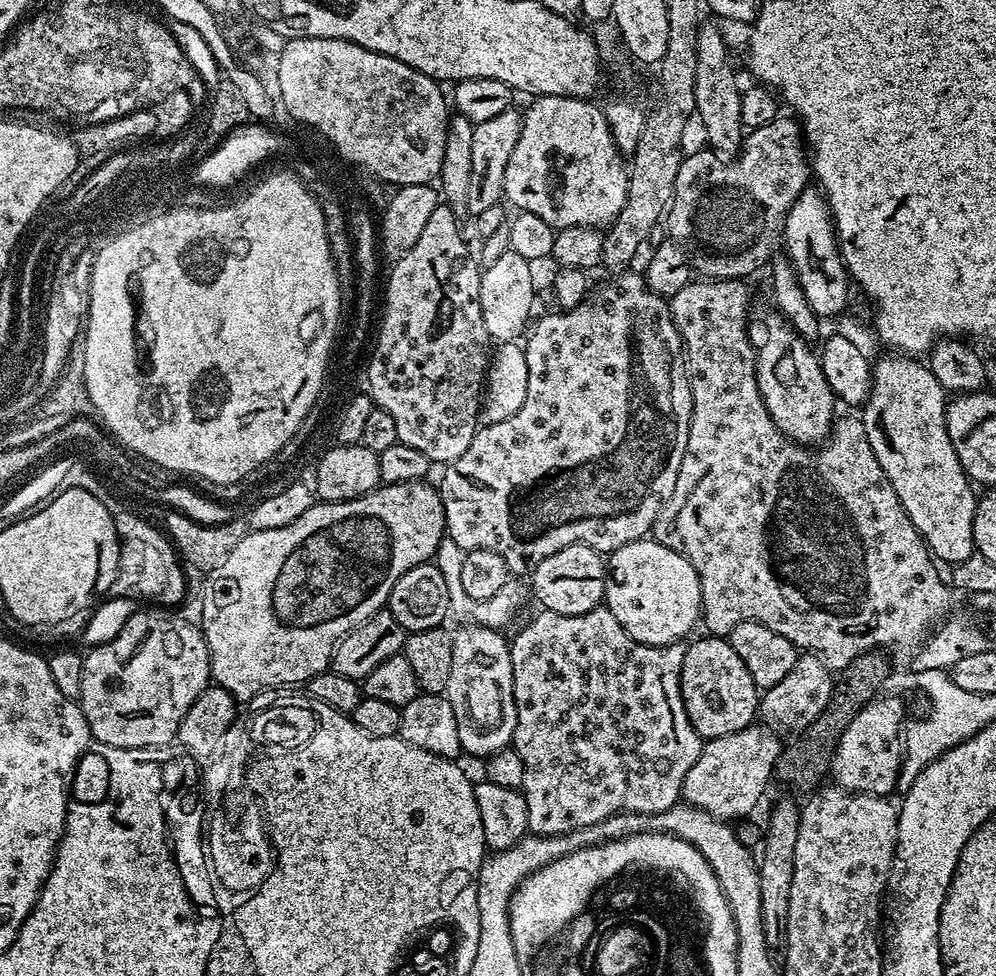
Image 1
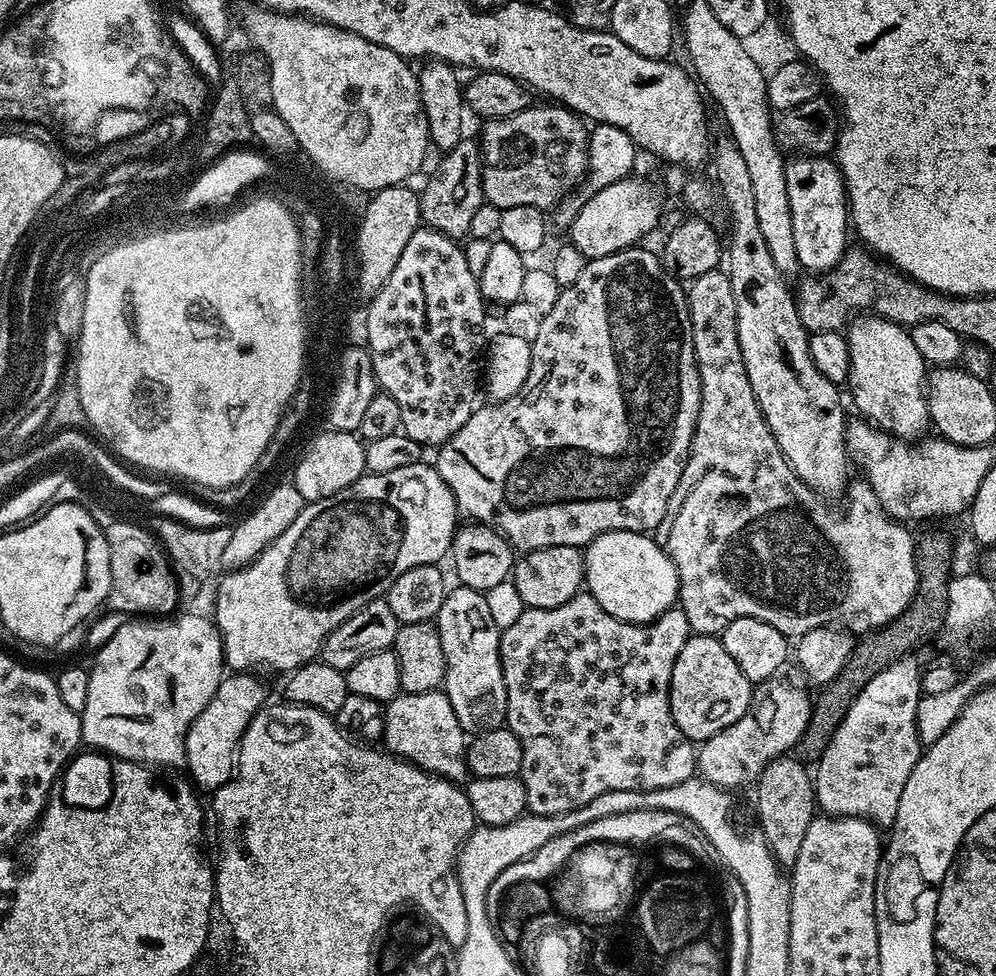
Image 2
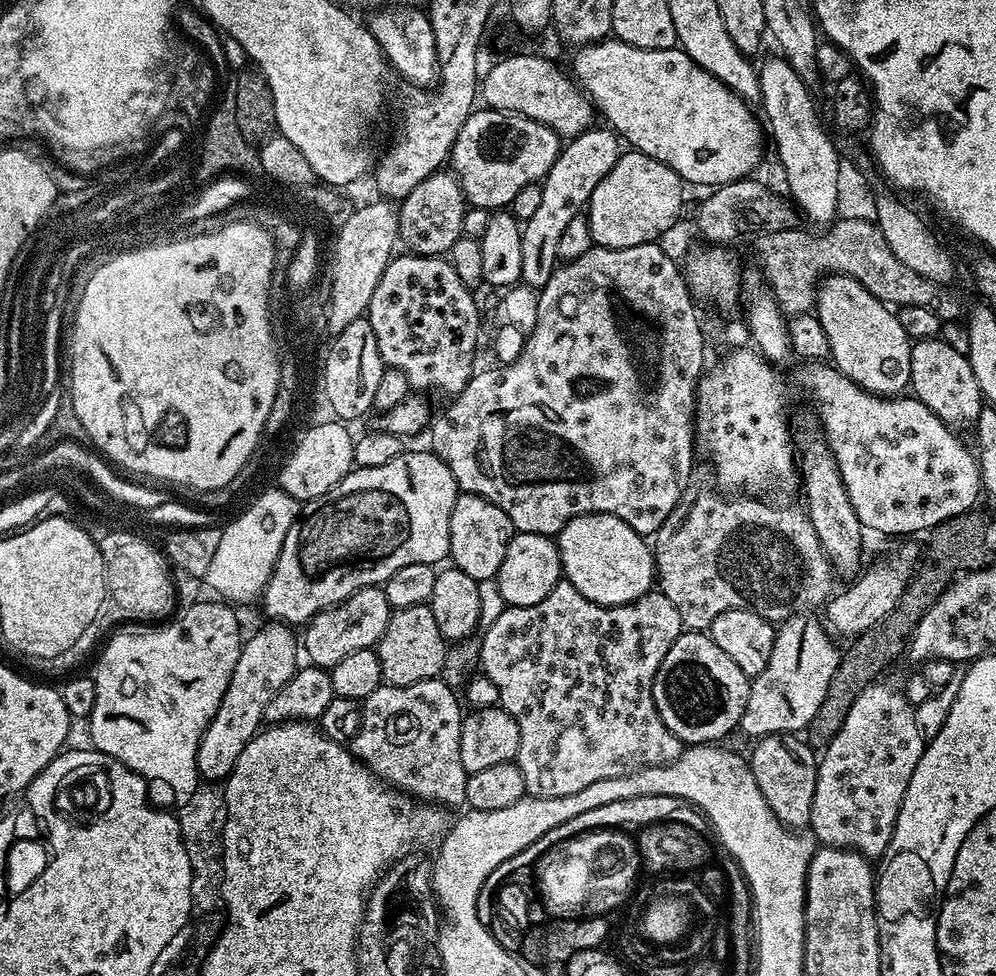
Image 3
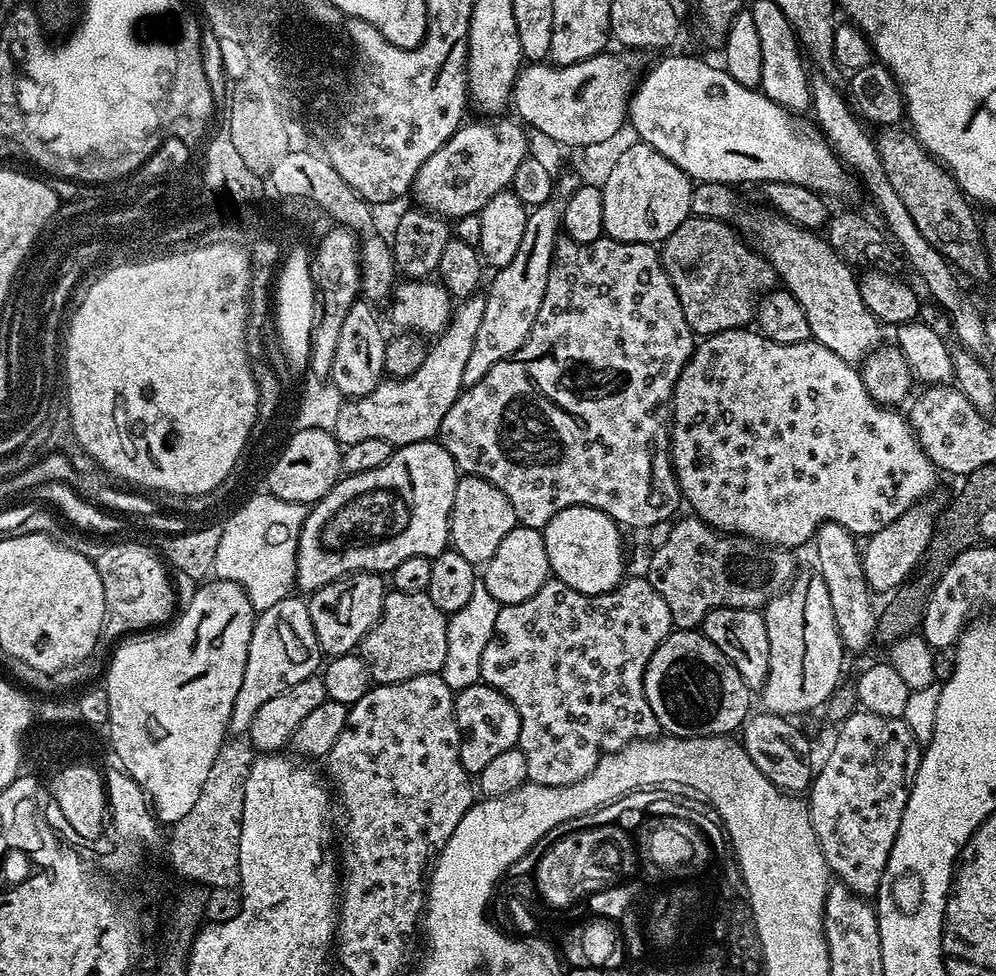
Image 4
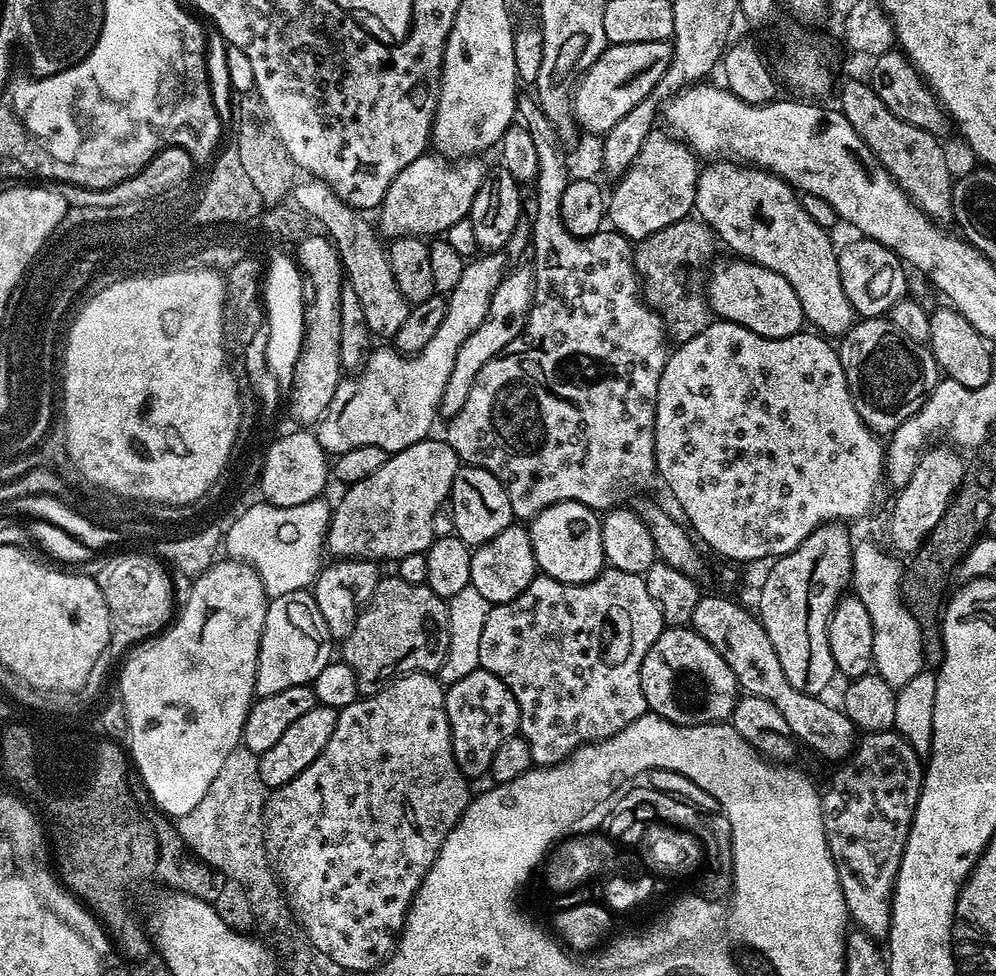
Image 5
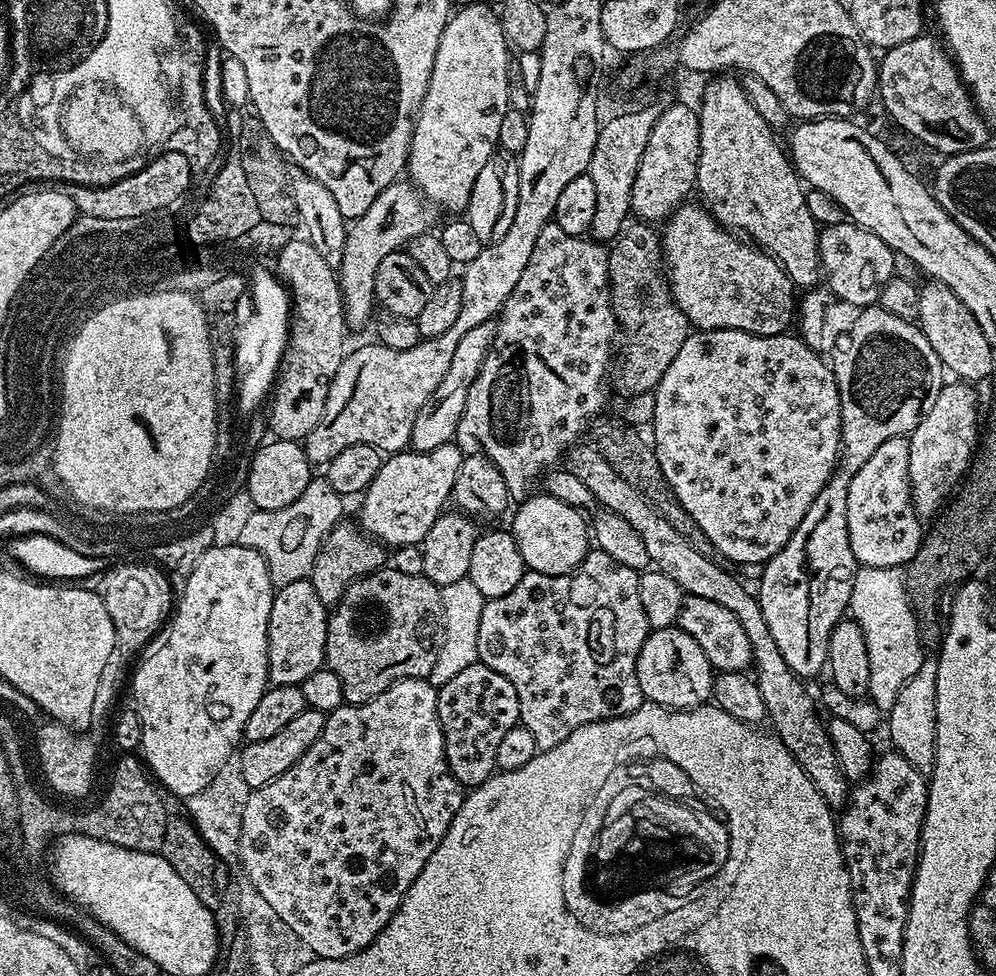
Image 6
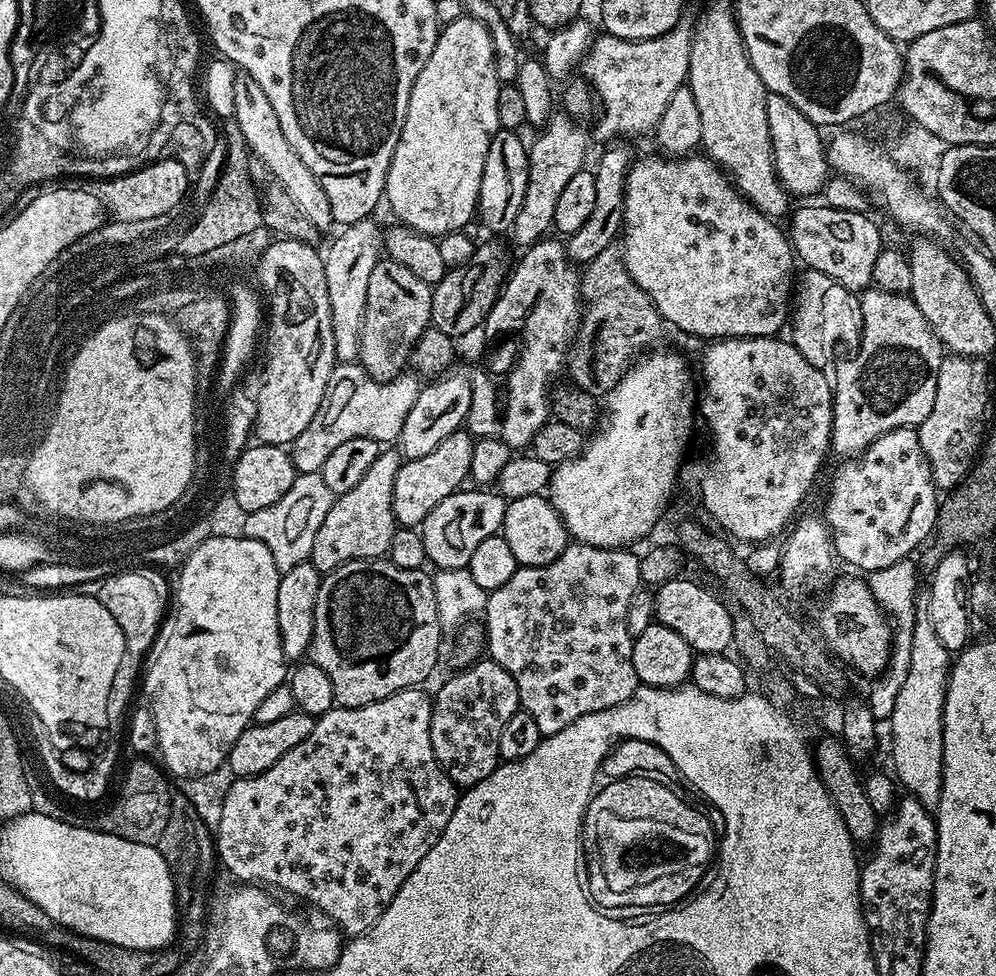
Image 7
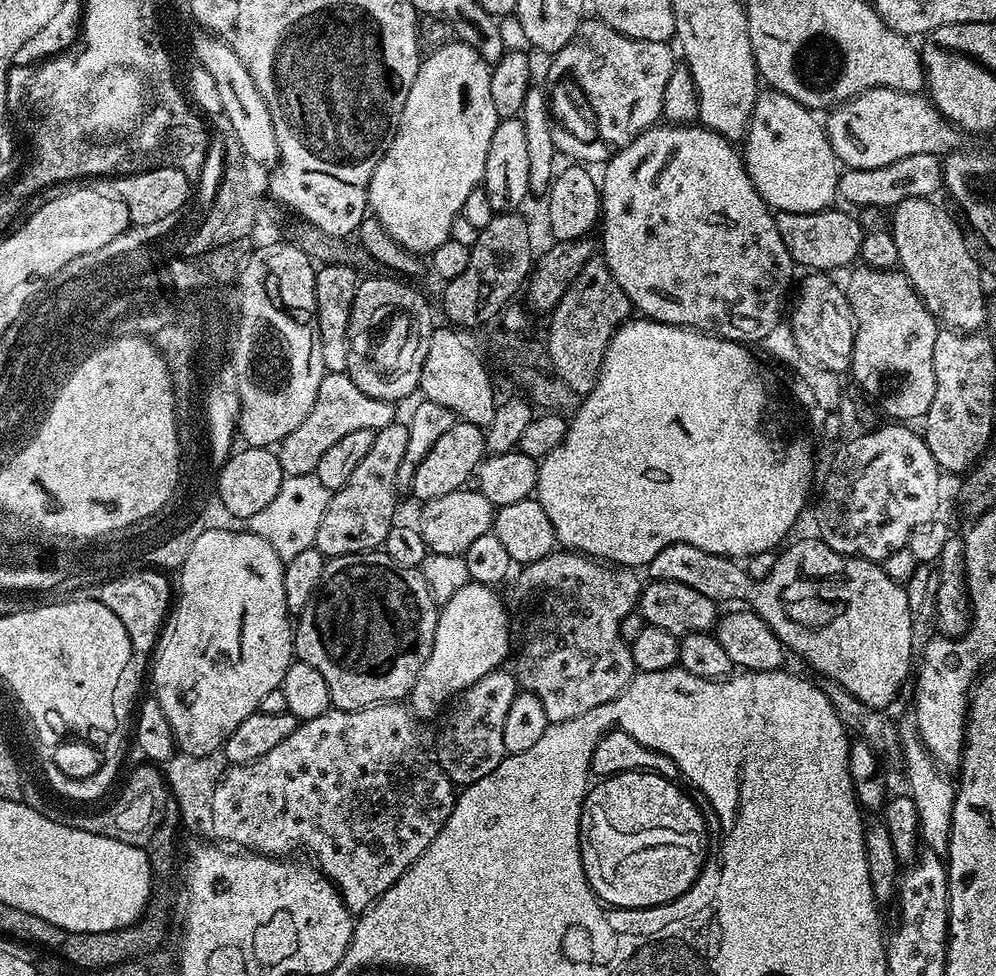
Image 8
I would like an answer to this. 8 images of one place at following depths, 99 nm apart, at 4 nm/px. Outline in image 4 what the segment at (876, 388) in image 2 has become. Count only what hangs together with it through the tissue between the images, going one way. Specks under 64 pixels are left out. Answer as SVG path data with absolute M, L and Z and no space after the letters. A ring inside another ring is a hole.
M740 212L736 216L736 220L734 219L735 227L755 245L764 259L772 263L772 269L776 271L783 287L794 298L798 298L798 306L802 306L802 310L806 310L806 322L812 331L811 339L826 346L826 350L834 350L834 354L838 354L838 358L849 362L860 362L871 356L881 347L882 325L870 312L866 302L862 302L857 273L852 273L855 272L853 265L849 264L840 253L835 252L823 235L792 224L784 216L778 216L772 212L765 213Z

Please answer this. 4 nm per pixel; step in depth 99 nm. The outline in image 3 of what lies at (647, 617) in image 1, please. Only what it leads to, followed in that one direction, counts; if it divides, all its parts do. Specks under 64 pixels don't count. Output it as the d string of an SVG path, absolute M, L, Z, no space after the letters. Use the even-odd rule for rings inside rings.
M590 514L574 518L558 533L560 545L560 566L563 579L569 580L590 602L600 604L603 608L613 608L619 604L629 604L646 593L653 591L656 579L656 562L649 541L635 532L622 518L614 514Z

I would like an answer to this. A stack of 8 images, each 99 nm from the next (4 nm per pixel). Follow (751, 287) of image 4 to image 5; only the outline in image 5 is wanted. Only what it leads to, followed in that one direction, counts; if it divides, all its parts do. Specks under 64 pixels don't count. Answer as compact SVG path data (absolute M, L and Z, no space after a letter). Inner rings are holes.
M699 218L674 222L635 245L634 263L637 277L642 281L643 299L662 314L667 335L677 345L702 334L710 322L704 264L713 263L715 248L718 248L716 233Z

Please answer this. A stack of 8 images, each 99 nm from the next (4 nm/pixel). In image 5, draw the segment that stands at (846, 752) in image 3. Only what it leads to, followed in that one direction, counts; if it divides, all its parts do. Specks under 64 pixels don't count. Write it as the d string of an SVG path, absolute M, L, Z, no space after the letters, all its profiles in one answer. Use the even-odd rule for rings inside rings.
M893 730L864 732L851 756L837 768L820 802L826 842L838 870L849 921L873 940L884 942L906 838L924 785L925 765L914 746Z

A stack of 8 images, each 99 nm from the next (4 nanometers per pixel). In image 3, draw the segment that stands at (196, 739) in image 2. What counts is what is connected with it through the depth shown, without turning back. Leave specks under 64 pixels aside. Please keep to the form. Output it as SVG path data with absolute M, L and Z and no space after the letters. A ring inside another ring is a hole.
M268 622L265 628L258 629L249 640L247 637L243 641L230 686L226 686L226 694L222 694L222 702L198 746L196 768L205 781L223 782L231 776L238 754L242 754L253 736L261 731L266 702L270 702L296 672L296 659L301 659L302 648L297 633L295 636L292 632L295 631L283 622Z

